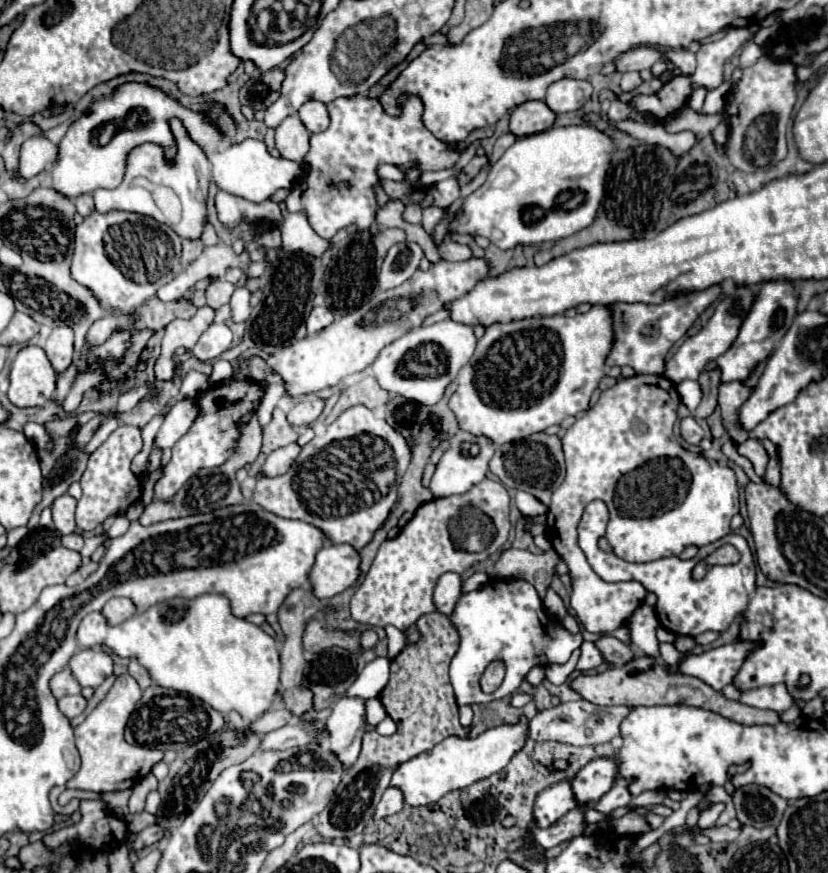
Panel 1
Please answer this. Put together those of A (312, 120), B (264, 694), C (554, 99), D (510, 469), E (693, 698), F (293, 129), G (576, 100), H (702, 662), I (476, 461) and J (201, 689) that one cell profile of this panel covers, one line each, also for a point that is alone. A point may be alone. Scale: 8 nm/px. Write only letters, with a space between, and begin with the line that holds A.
A
B J
C G
D
E
F
H
I

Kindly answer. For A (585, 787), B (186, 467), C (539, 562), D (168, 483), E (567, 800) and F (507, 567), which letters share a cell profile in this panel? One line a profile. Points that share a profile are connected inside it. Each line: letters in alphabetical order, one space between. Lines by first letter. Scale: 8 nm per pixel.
A
B D
C F
E

